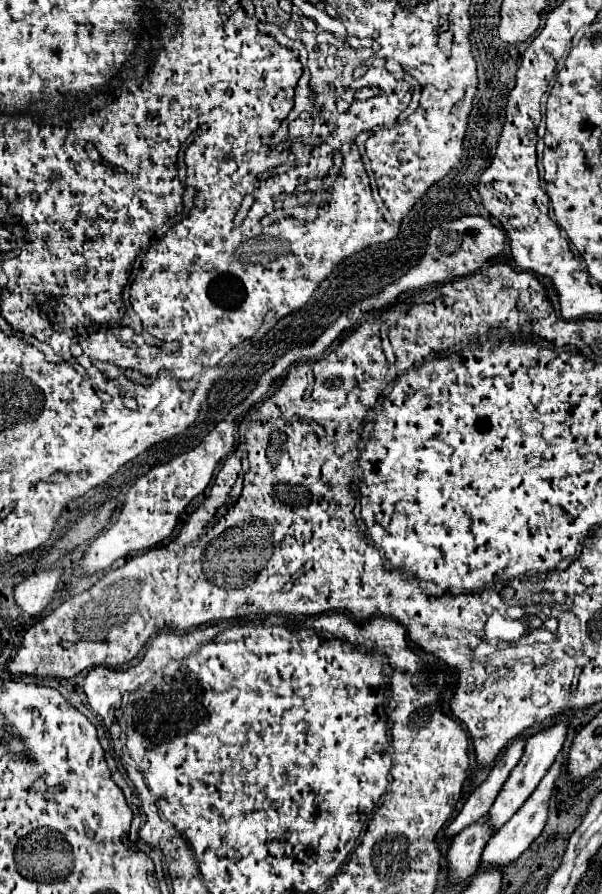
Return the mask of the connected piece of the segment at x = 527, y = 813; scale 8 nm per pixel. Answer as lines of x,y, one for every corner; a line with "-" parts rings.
562,754
556,758
554,766
548,770
548,774
542,778
538,790
534,790
534,794
526,800
526,804
518,810
518,814
514,814
500,830
496,830
490,840
486,842
484,850
482,850
482,860
480,864
484,866
506,866
510,862
514,862
516,858
522,856
522,852
538,838
538,834
542,832
544,824
546,824
546,816
548,816
548,800
550,800
550,792
554,788
554,782
558,778
558,774
562,772

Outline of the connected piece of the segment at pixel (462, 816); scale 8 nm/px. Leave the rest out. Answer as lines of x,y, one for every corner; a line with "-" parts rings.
518,740
518,742
512,742
502,758
498,758
498,762
494,764
494,768
490,770
488,778
468,796
464,808
460,810
460,814
456,816
454,822
450,822
444,830
444,836
446,838
452,838
454,834
458,834
460,830
464,830
466,826
474,824
476,820
484,818
492,806
492,802
496,800
500,788
504,786
506,778
510,776
510,770
518,764
518,758
522,756
522,750
524,750
524,742
526,740

